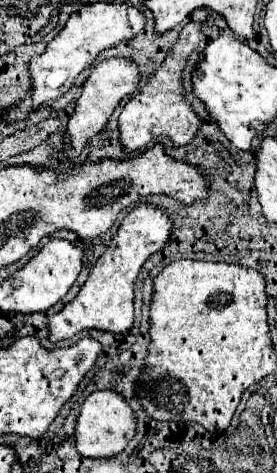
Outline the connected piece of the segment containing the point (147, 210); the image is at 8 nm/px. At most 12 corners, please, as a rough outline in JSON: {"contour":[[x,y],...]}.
{"contour":[[161,208],[131,210],[79,294],[49,318],[57,344],[133,326],[133,284],[171,238]]}

